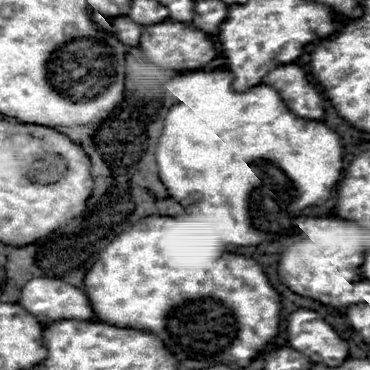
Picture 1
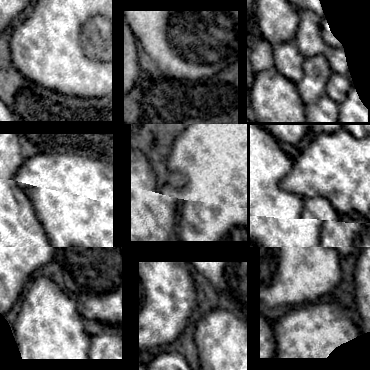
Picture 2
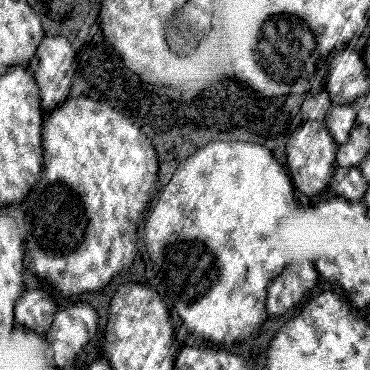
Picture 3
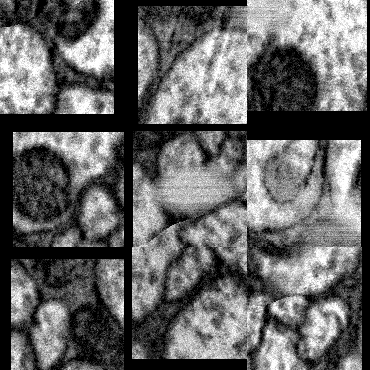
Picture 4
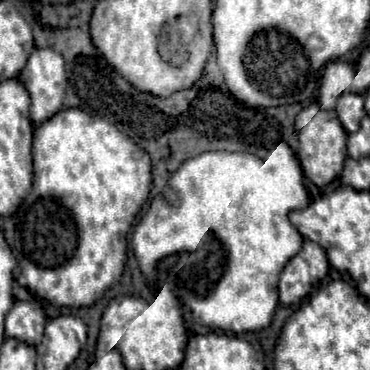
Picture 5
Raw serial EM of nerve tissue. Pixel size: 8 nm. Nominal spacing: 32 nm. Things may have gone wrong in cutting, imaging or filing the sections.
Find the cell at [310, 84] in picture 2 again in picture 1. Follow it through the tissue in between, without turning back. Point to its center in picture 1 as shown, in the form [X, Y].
[182, 6]

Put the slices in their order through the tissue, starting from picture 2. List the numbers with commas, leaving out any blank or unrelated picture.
2, 5, 1, 3, 4

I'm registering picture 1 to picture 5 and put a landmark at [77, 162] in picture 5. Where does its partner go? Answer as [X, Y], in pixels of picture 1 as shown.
[140, 285]

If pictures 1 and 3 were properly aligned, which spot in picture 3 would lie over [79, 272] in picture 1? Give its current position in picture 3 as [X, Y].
[86, 89]

